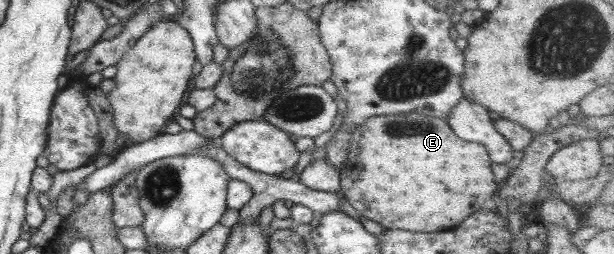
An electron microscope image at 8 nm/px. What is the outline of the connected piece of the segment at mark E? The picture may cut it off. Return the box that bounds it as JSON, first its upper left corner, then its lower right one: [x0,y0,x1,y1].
[339,112,501,233]

